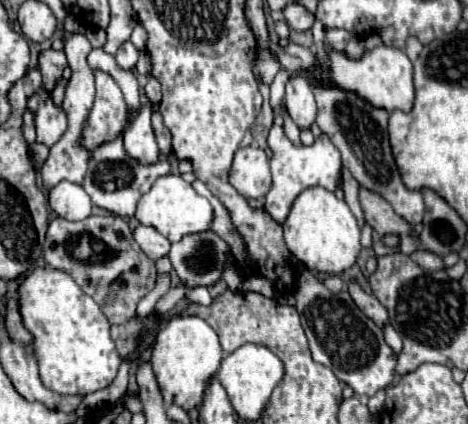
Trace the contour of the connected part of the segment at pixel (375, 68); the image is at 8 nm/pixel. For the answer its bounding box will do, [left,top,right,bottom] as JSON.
[321,45,415,113]

